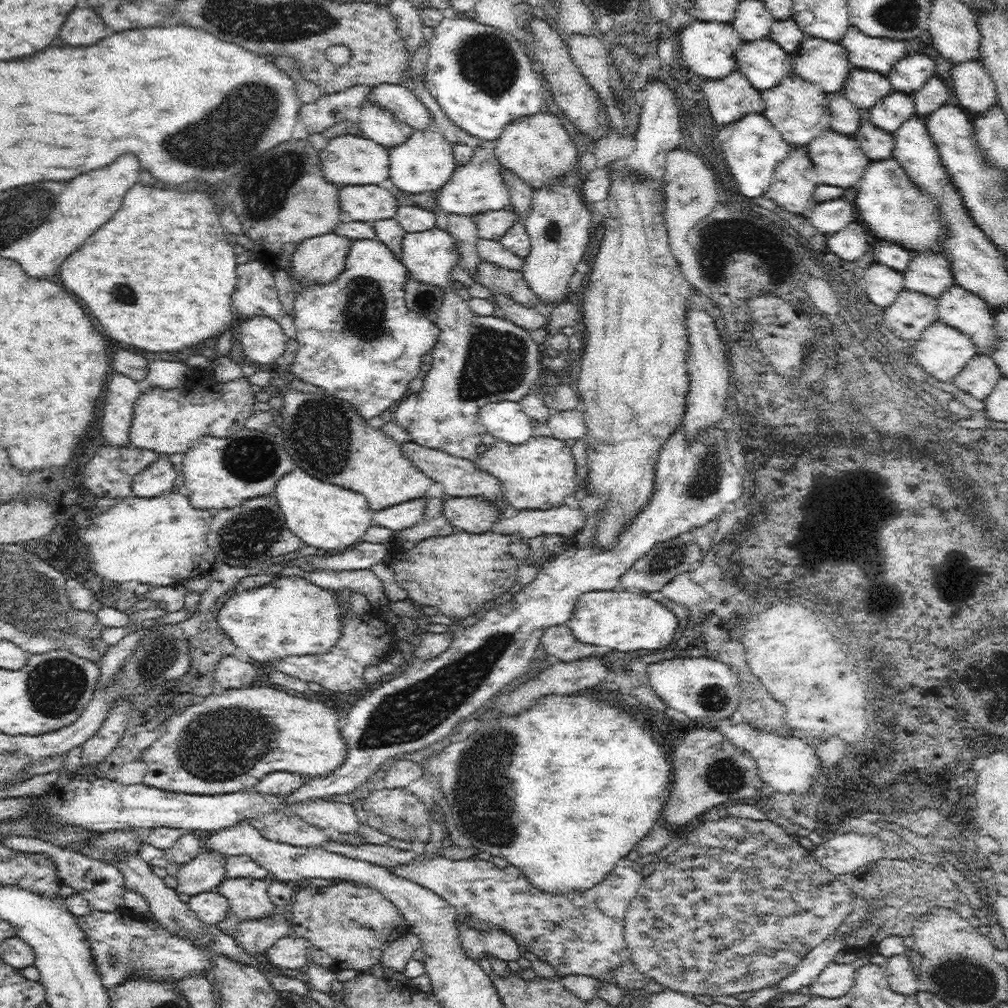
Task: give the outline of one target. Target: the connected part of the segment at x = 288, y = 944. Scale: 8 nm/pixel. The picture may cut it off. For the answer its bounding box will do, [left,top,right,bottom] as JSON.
[267,935,312,969]

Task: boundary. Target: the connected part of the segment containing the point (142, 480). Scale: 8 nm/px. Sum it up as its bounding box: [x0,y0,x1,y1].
[129,455,175,498]

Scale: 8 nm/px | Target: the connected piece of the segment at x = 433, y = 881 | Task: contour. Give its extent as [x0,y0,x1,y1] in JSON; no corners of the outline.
[388,855,645,983]

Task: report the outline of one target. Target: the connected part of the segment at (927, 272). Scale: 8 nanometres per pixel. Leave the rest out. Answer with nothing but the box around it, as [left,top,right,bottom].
[903,250,955,298]

